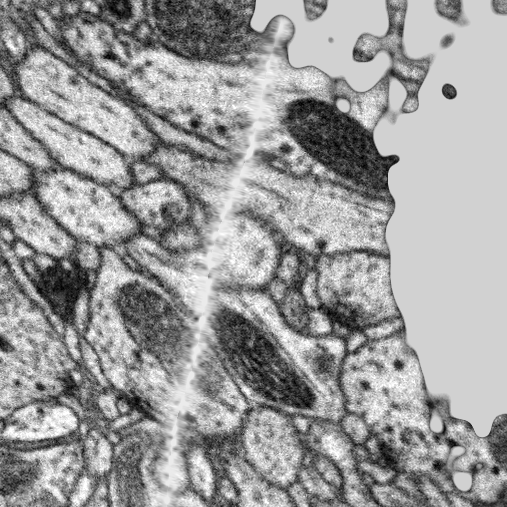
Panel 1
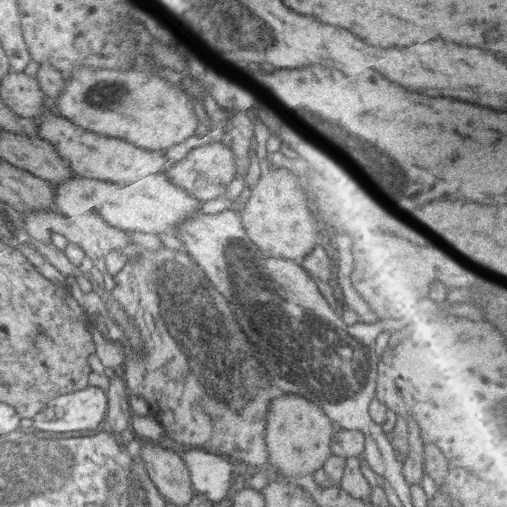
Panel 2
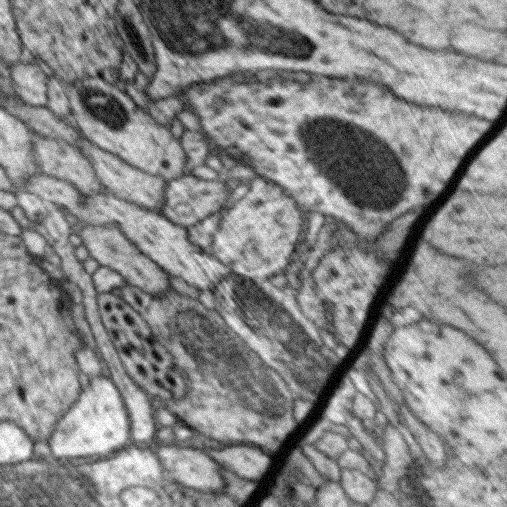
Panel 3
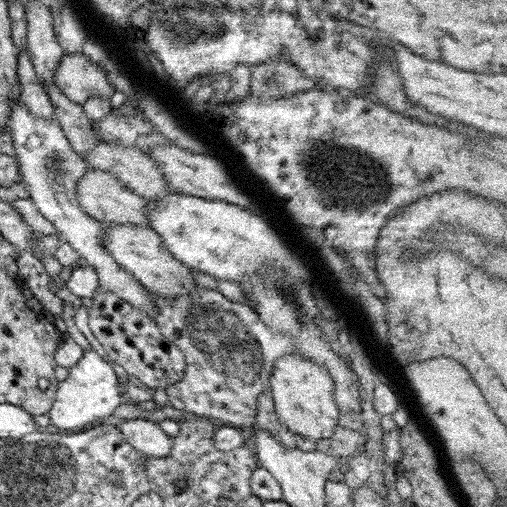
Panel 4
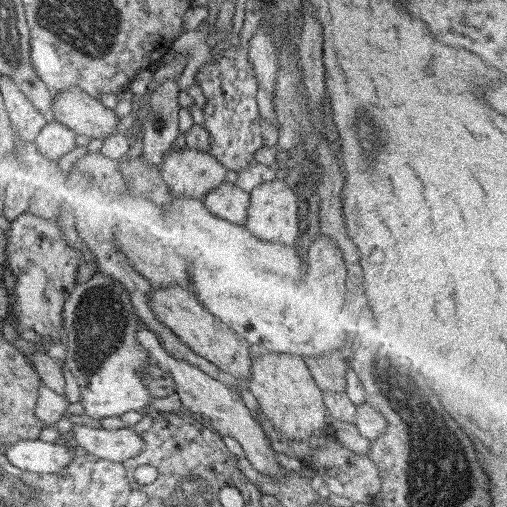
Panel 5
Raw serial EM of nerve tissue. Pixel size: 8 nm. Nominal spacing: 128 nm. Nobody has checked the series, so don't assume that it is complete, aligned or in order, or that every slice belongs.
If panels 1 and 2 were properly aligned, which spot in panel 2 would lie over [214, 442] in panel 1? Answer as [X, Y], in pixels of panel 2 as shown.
[228, 456]

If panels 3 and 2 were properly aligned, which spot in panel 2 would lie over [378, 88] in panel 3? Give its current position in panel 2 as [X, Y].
[369, 82]

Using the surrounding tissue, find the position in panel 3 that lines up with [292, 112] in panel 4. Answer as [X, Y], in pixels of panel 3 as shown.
[316, 105]

